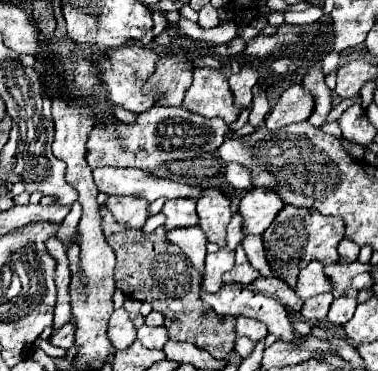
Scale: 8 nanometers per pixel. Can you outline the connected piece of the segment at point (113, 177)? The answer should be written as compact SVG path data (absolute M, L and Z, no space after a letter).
M101 167L93 171L93 179L97 189L107 195L133 195L133 197L143 197L149 203L159 197L165 197L165 199L199 197L199 191L201 191L199 187L161 179L141 169Z

